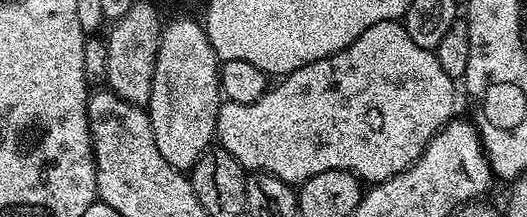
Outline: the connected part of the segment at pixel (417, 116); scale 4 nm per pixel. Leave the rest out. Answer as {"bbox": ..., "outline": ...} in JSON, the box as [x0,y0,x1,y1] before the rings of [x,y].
{"bbox":[216,20,458,186],"outline":[[[387,20],[378,22],[378,26],[370,26],[370,30],[366,30],[357,40],[350,42],[350,46],[346,46],[346,50],[338,50],[338,54],[318,58],[318,62],[310,62],[310,66],[302,66],[283,77],[279,82],[273,83],[262,94],[262,98],[258,98],[258,102],[239,104],[233,100],[224,100],[216,119],[216,140],[219,147],[232,152],[237,162],[248,172],[274,174],[293,186],[299,186],[305,180],[314,178],[314,174],[322,174],[326,170],[351,171],[361,182],[367,182],[369,185],[381,184],[383,180],[394,178],[394,174],[402,174],[402,170],[406,170],[424,153],[426,146],[434,138],[434,134],[442,131],[449,120],[453,119],[455,112],[452,111],[456,108],[456,88],[458,92],[457,81],[452,80],[450,74],[446,74],[446,70],[442,70],[442,65],[438,63],[433,49],[415,44],[414,38],[410,38],[410,34],[406,34],[403,23]]]}

